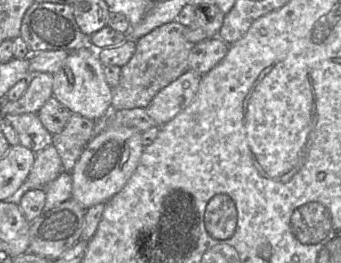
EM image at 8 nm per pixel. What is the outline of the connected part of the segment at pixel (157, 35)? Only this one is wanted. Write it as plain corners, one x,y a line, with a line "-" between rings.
176,20
140,37
134,54
121,67
118,85
112,89
111,109
146,108
161,89
189,70
188,58
193,45
184,36
184,25

